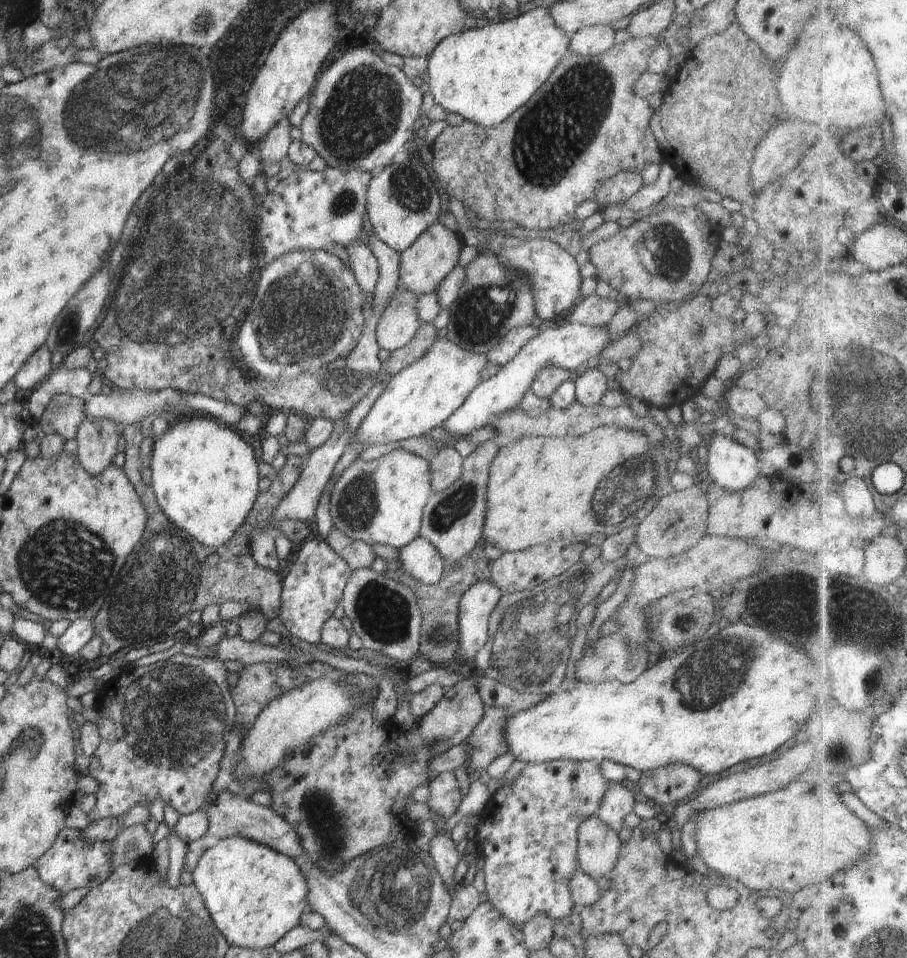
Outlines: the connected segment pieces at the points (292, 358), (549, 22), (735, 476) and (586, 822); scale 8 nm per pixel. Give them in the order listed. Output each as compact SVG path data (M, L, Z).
M295 250L287 252L268 262L268 266L261 270L258 286L256 286L256 296L254 296L254 300L252 301L251 309L246 315L244 322L239 326L237 337L234 340L234 352L237 354L239 362L251 375L268 380L268 382L279 381L280 379L294 379L300 373L314 374L319 369L326 367L330 362L334 362L337 358L346 359L354 350L365 323L362 316L364 297L364 292L360 288L359 282L356 282L355 274L351 267L343 263L332 252L321 250Z
M536 7L514 19L490 21L490 24L477 29L468 29L441 40L428 57L429 91L435 104L447 112L460 114L467 121L492 128L504 122L514 110L524 106L528 98L548 80L548 76L562 57L568 54L570 39L555 22L550 11Z
M709 429L710 442L707 469L711 479L724 490L739 491L748 488L758 477L757 454L735 441L731 435L723 435Z
M586 817L578 825L578 868L595 878L606 877L618 860L621 842L600 817Z

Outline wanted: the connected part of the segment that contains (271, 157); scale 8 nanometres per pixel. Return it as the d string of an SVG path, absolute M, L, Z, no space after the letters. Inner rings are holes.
M288 117L281 118L269 128L265 134L266 141L259 151L256 151L260 162L263 164L277 163L287 155L291 138L291 125Z

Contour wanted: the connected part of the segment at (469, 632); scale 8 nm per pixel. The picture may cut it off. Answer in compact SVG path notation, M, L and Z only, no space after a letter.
M490 580L469 586L459 602L458 622L460 650L455 667L473 668L476 652L484 646L488 636L488 617L503 595Z

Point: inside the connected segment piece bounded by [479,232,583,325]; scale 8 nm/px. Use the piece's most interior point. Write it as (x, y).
(555, 275)

